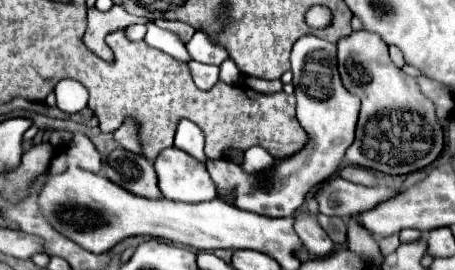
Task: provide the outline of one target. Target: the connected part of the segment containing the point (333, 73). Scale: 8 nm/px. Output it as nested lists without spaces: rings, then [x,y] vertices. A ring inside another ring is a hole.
[[[302,36],[292,48],[292,74],[294,74],[294,88],[296,88],[296,118],[304,132],[308,134],[306,146],[290,158],[276,160],[276,164],[268,170],[246,174],[240,164],[220,158],[220,160],[206,160],[210,176],[216,184],[216,196],[226,198],[232,196],[234,206],[256,212],[262,216],[294,216],[294,212],[302,206],[304,196],[324,180],[328,180],[342,164],[346,148],[354,142],[356,122],[360,100],[358,96],[350,94],[338,74],[336,64],[336,44],[326,42],[318,36]]]

